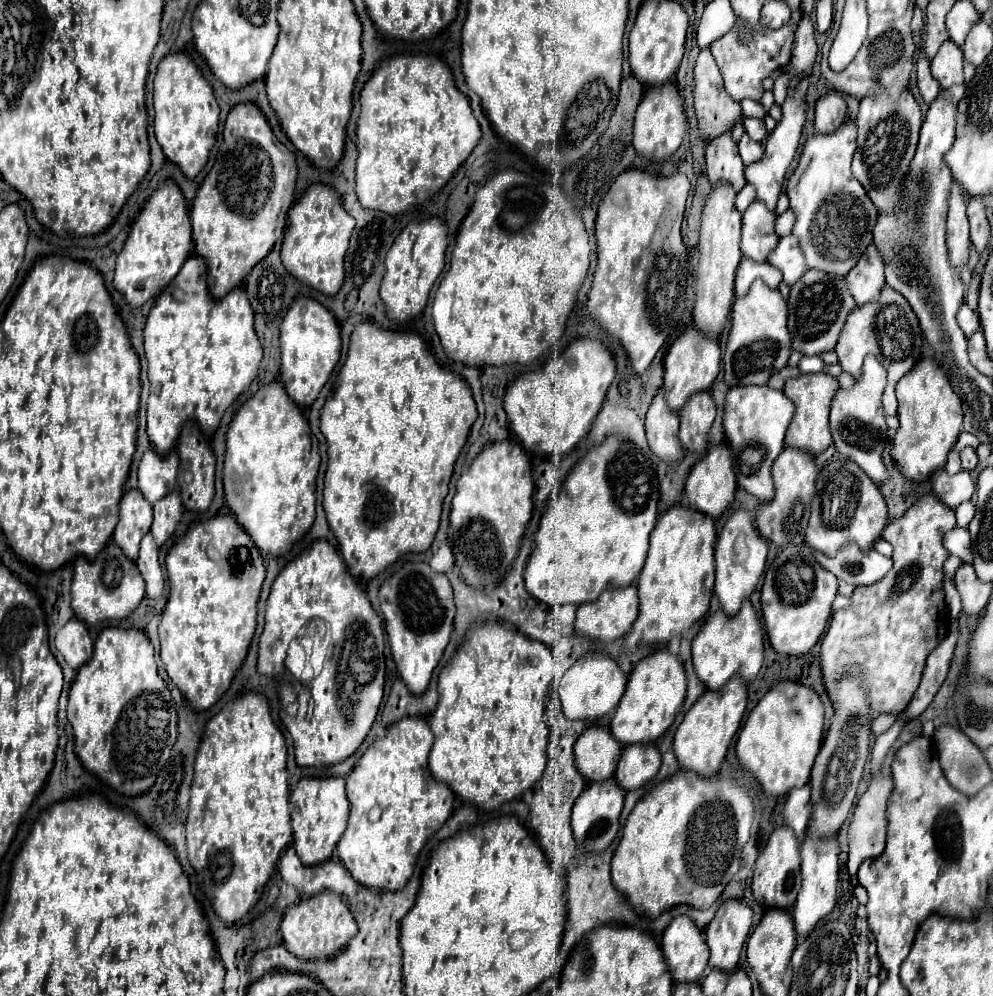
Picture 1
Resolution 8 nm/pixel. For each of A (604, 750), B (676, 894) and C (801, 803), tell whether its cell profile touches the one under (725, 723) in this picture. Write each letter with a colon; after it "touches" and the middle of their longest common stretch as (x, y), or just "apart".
A: apart
B: touches (697, 772)
C: apart

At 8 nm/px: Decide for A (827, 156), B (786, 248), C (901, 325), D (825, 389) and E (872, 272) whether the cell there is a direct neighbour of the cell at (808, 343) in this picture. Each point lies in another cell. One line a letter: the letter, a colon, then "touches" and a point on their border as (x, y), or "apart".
A: touches (826, 272)
B: touches (799, 279)
C: touches (843, 327)
D: apart
E: touches (849, 292)

